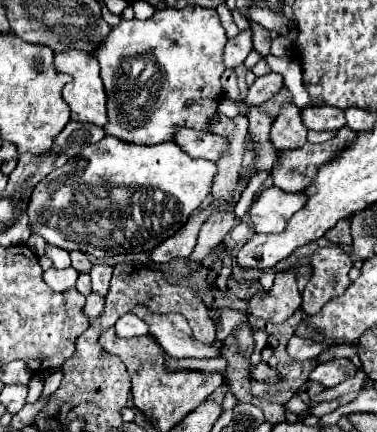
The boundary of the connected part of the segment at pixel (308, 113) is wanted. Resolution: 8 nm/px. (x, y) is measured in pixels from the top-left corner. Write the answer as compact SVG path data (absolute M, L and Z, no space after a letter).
M307 106L301 110L301 118L309 130L337 130L345 126L343 110L333 106Z

